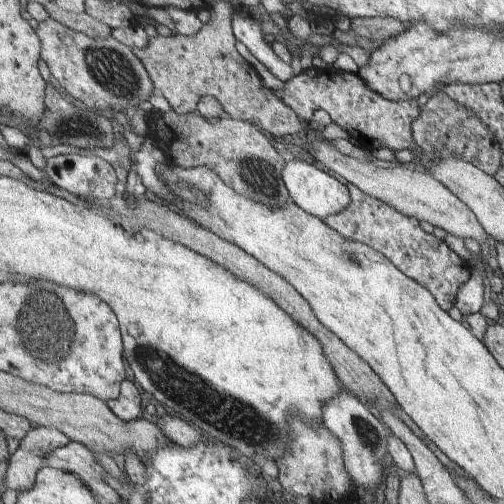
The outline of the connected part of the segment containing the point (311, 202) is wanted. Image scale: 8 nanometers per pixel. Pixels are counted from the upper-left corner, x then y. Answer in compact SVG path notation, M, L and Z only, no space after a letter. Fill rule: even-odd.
M298 159L288 161L281 170L281 175L293 202L314 216L327 219L338 215L351 204L351 192L347 184L340 186L336 178L318 170L314 164Z

